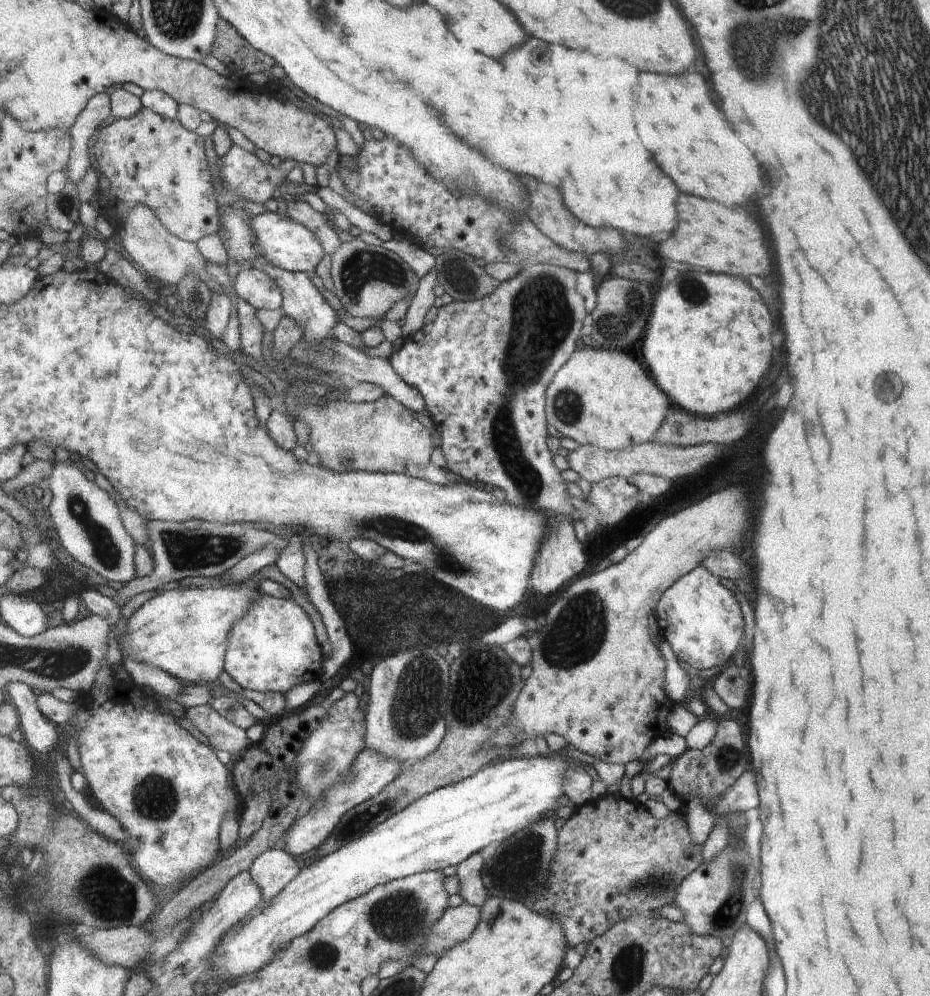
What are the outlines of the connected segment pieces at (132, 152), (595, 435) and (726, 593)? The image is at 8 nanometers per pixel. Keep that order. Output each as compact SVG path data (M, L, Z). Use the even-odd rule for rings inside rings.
M145 107L130 119L118 119L111 126L102 128L93 143L96 168L110 180L109 202L100 212L108 222L120 231L125 219L135 205L148 206L171 234L184 241L199 243L206 236L221 230L220 200L216 196L213 172L208 164L205 136L190 131L180 121L172 121Z
M582 346L581 350L576 350L572 362L568 362L568 366L556 374L552 394L548 394L548 418L552 418L552 426L562 436L579 445L593 445L606 451L626 451L634 449L636 445L650 443L664 426L668 408L666 392L652 382L636 360L626 356L626 352L596 350L593 346Z
M703 565L681 577L660 598L654 621L676 659L698 670L724 667L744 636L744 618L736 596Z

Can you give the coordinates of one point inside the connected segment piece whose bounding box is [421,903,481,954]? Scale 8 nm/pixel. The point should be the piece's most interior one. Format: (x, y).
(458, 924)

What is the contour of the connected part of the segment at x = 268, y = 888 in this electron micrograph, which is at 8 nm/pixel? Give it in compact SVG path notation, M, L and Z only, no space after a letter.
M274 848L258 856L248 872L260 890L264 905L268 905L279 891L300 875L301 869L291 855Z

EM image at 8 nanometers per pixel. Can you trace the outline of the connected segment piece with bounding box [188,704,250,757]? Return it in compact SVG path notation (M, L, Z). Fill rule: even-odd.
M212 704L189 708L188 720L217 751L228 751L233 757L241 757L250 746L244 728L222 716Z

